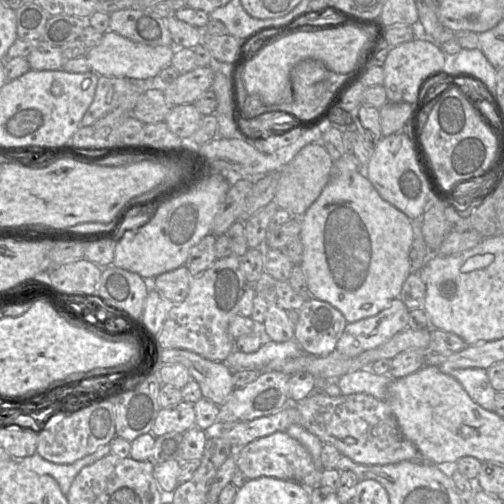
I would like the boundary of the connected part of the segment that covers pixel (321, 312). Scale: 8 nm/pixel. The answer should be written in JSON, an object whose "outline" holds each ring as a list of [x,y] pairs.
{"outline":[[[309,298],[298,310],[294,339],[306,353],[326,356],[336,350],[347,321],[343,314],[328,302]]]}

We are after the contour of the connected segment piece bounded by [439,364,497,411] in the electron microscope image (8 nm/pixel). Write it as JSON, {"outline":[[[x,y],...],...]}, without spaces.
{"outline":[[[441,364],[439,369],[441,372],[454,377],[475,403],[488,411],[495,411],[497,391],[492,387],[486,369],[455,369],[448,364]]]}

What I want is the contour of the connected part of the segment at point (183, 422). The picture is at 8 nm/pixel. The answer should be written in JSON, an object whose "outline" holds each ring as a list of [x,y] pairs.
{"outline":[[[182,400],[174,406],[159,410],[152,432],[156,437],[170,432],[184,433],[195,425],[195,421],[194,403]]]}

